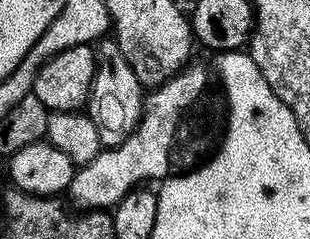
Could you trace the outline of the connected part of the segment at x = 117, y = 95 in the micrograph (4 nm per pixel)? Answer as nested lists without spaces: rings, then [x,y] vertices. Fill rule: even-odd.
[[[115,40],[101,41],[99,46],[100,51],[96,54],[96,70],[94,66],[94,73],[90,78],[92,91],[88,93],[86,113],[98,127],[101,147],[107,148],[122,144],[122,140],[126,140],[136,131],[136,123],[144,113],[146,90],[141,86],[138,76],[134,76],[134,68],[126,64]]]

